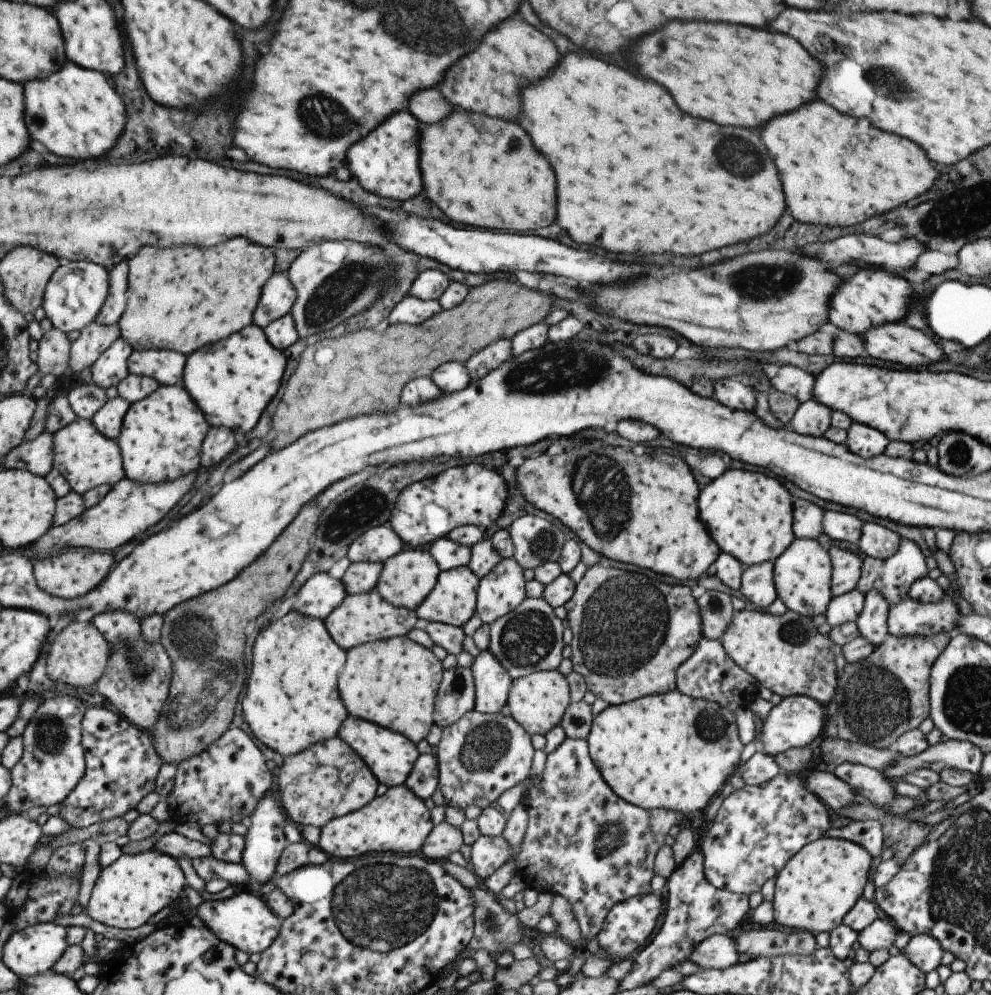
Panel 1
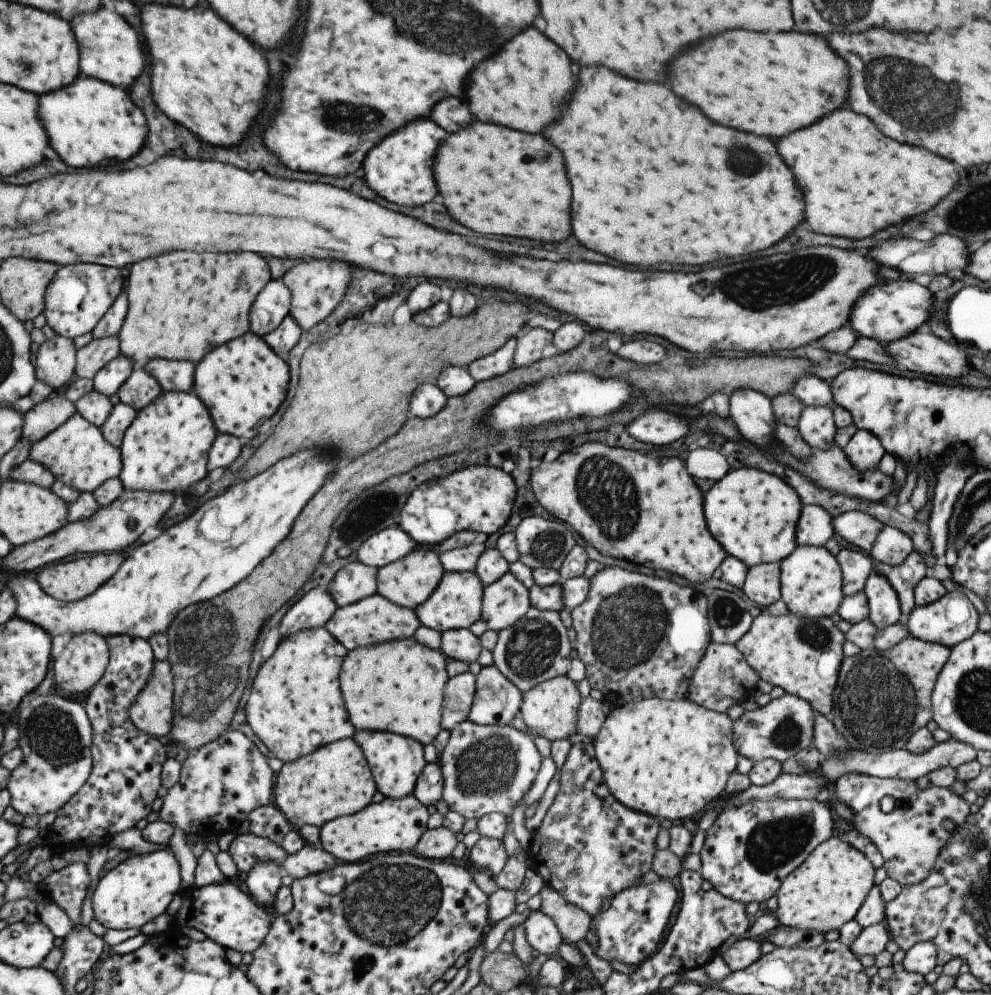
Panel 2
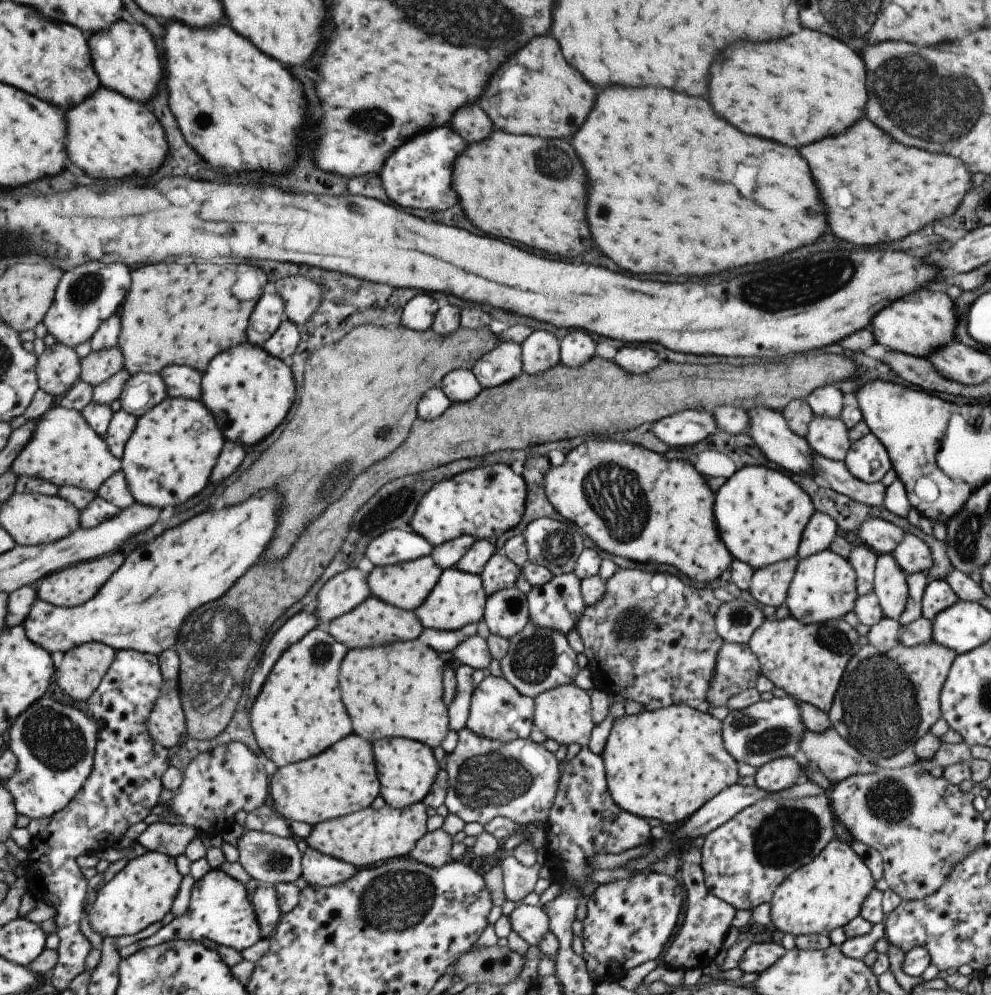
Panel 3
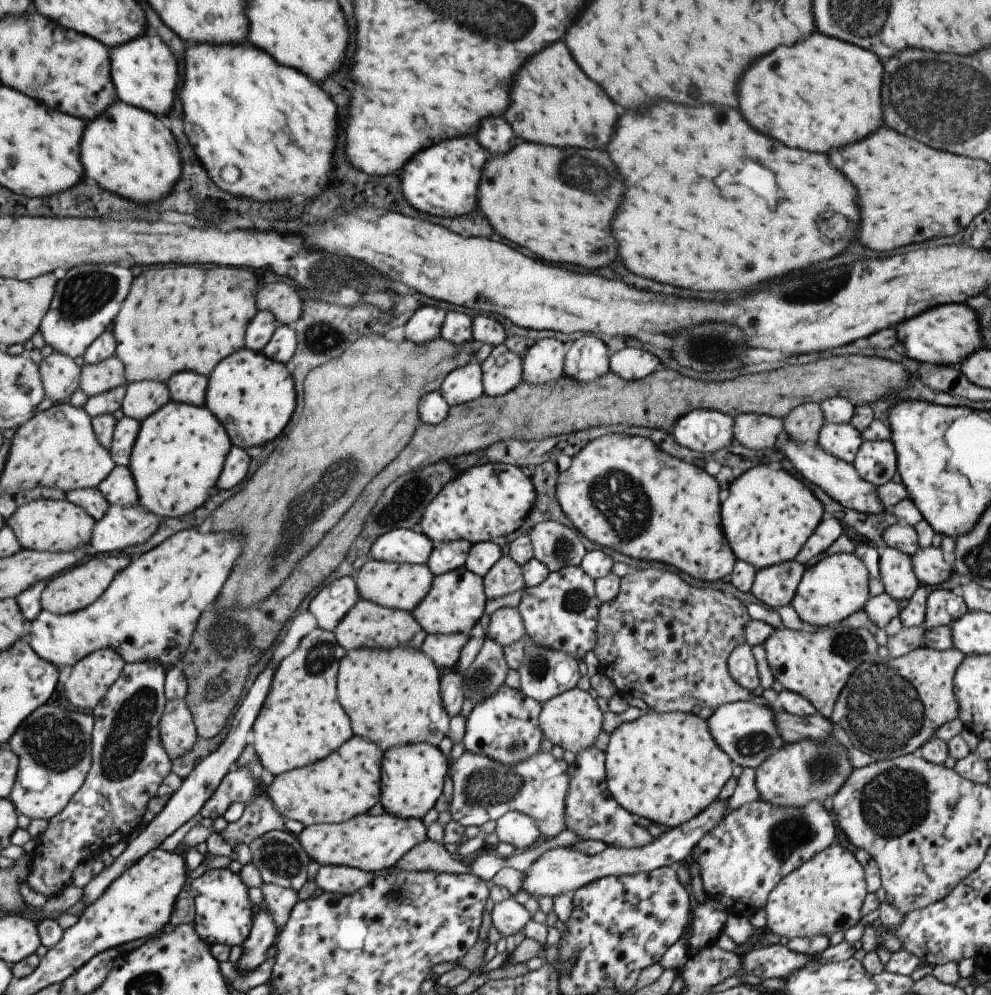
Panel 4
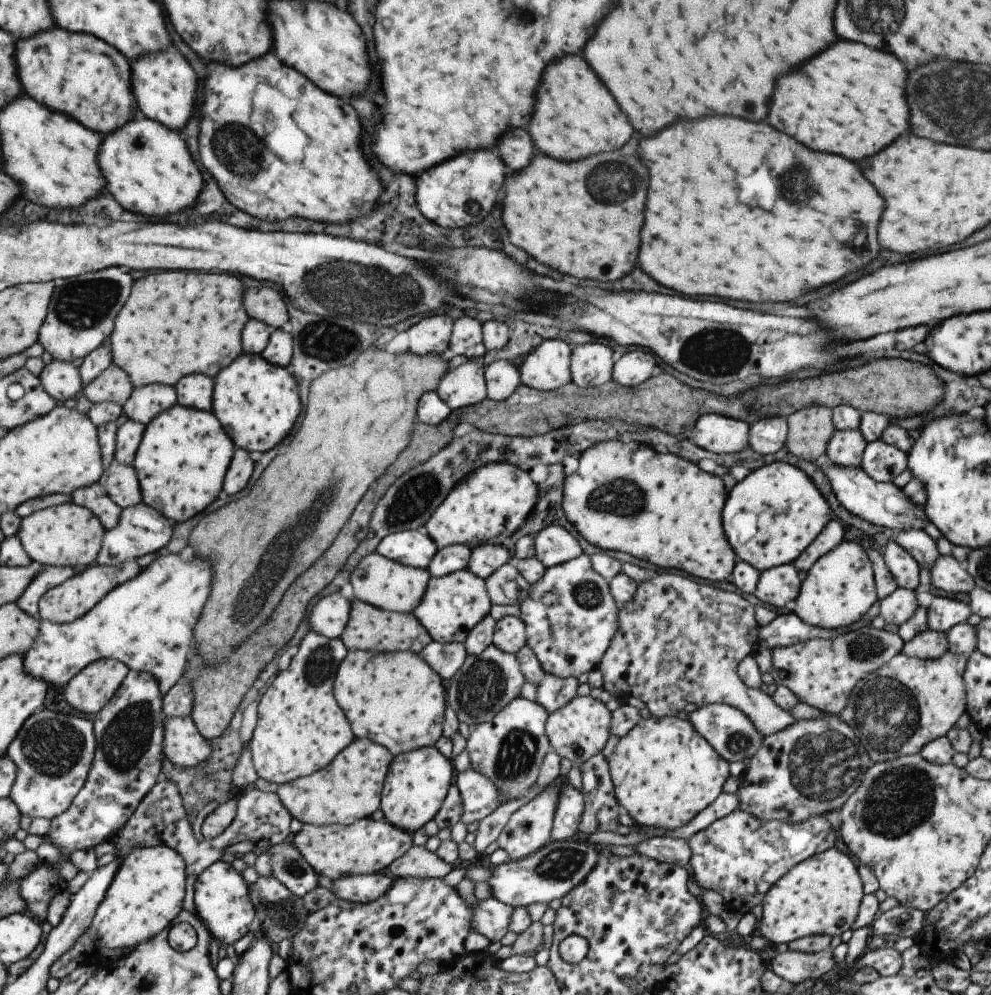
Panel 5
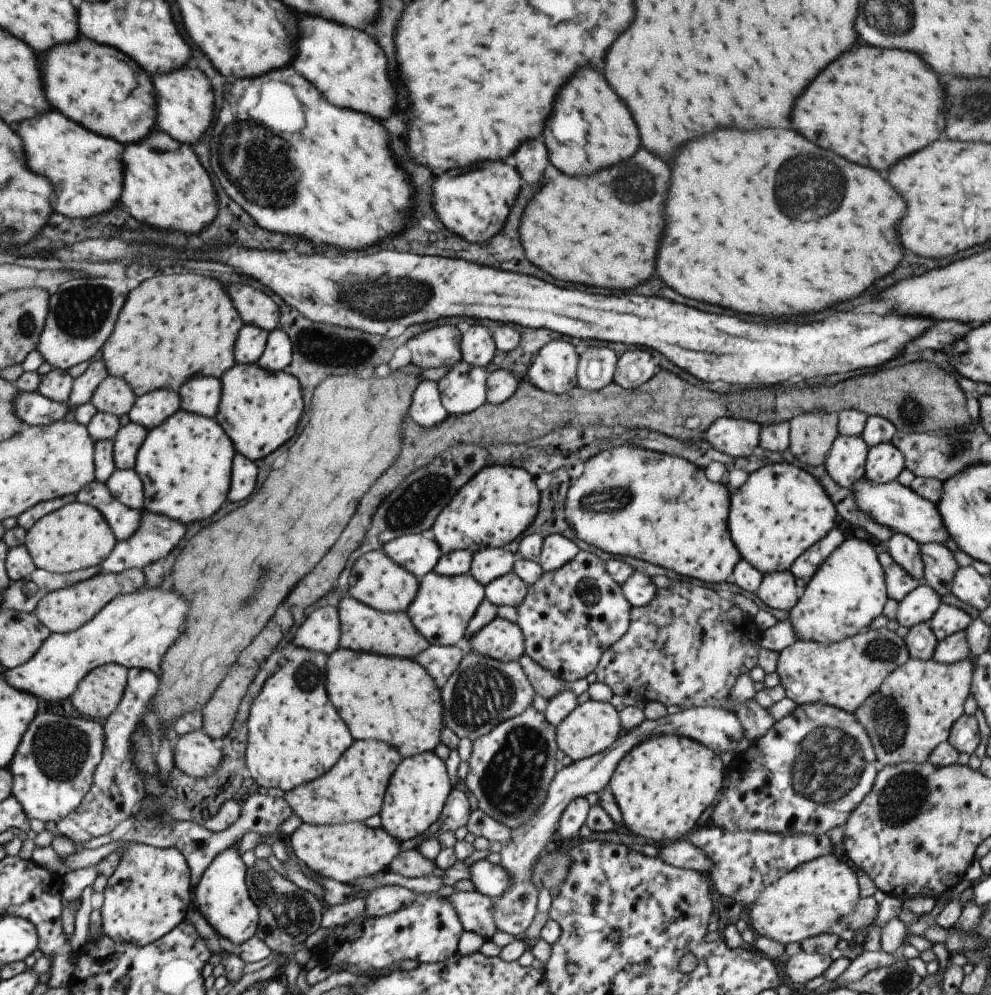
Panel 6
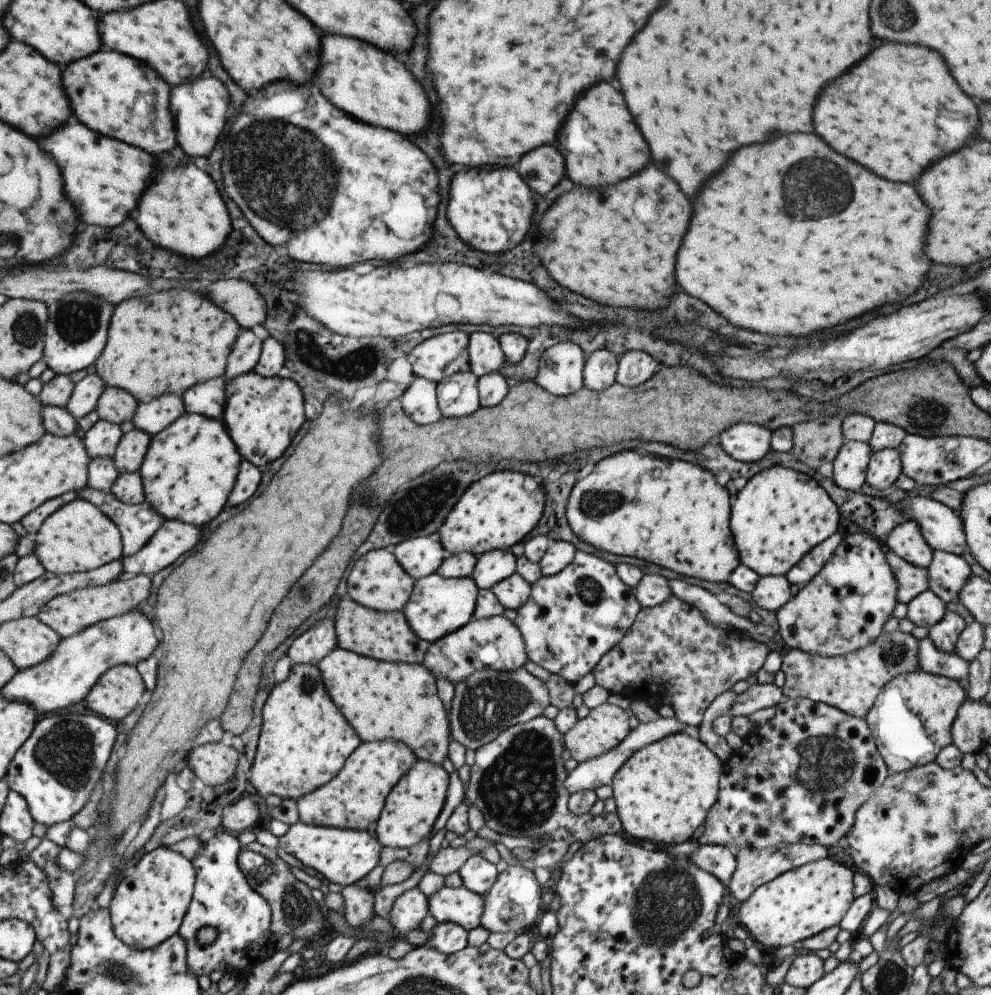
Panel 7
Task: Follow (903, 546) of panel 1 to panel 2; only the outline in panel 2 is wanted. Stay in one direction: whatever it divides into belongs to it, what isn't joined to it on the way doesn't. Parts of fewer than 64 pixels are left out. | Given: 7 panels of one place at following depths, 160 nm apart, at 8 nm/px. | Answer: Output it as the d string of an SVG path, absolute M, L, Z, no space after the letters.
M913 550L900 565L892 567L885 563L874 562L872 568L883 575L896 592L902 618L905 618L916 606L914 586L923 577L930 575L923 558Z

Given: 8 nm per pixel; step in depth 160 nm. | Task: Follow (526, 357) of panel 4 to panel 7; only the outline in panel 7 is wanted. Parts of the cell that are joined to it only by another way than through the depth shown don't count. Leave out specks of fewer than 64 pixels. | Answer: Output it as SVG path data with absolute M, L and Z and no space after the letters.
M560 342L541 353L534 381L552 395L570 395L582 387L583 367L577 344Z

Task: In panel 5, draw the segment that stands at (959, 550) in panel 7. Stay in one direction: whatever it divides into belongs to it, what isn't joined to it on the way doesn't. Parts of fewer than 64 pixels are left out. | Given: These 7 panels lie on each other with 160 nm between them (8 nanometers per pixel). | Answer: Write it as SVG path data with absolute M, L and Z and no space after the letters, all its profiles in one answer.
M830 464L830 466L823 465L820 467L824 472L825 478L829 481L838 503L851 515L890 531L892 528L897 528L897 530L901 531L921 530L928 523L923 506L916 506L914 502L911 502L903 494L901 488L895 486L892 482L877 482L868 474L865 474L860 466L857 468L845 468Z

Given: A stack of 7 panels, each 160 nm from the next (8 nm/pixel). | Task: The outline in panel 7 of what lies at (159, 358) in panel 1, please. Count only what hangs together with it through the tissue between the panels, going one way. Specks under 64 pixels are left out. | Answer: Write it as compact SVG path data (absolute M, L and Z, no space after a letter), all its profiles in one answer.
M215 378L201 384L195 384L193 388L183 392L182 403L185 413L197 413L201 416L222 420L222 412L225 402L224 386L226 379Z

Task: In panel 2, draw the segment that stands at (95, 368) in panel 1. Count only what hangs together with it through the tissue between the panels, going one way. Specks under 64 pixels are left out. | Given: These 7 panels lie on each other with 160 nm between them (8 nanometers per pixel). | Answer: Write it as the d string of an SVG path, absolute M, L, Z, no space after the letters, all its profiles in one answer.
M119 354L102 366L92 378L93 389L107 398L115 394L117 389L127 380L133 369L132 362Z

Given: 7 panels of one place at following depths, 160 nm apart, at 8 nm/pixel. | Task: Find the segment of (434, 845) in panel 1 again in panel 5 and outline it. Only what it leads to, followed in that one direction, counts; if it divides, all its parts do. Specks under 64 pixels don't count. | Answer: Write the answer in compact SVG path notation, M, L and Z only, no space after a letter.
M411 845L399 858L389 864L386 873L393 879L442 879L453 866L442 861L424 846Z

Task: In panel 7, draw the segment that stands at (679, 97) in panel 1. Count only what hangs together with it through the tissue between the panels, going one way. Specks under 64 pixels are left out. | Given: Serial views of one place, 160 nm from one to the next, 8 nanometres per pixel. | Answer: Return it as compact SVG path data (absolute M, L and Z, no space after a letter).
M885 42L873 48L857 66L827 84L813 106L813 128L823 142L895 182L917 180L929 164L969 144L975 126L975 104L949 76L945 60L929 48L911 44Z

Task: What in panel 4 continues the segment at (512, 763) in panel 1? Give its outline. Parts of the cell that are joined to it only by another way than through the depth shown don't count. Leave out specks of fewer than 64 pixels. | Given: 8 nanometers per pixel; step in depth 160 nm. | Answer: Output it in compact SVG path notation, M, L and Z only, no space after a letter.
M453 743L448 757L447 776L452 780L452 797L448 806L451 821L464 829L480 827L487 821L496 821L506 812L519 811L533 818L541 838L557 836L565 829L564 800L569 777L563 759L556 760L551 753L539 750L517 764L502 765L481 754L465 751L462 743Z

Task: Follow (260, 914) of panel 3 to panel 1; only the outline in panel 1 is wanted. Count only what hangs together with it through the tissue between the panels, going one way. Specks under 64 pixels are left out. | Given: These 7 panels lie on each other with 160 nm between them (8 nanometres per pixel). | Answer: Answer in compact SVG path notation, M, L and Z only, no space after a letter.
M268 791L259 799L248 820L245 821L247 830L243 836L244 849L242 850L242 861L240 863L243 865L245 872L259 884L265 884L277 876L275 867L277 866L278 856L288 845L280 826L283 818L285 819L285 814L281 815L277 802L273 801L271 793Z

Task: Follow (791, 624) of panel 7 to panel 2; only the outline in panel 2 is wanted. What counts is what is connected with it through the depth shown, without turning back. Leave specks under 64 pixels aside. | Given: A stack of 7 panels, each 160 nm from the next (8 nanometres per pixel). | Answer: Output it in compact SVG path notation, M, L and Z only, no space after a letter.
M796 545L779 564L780 599L789 613L806 619L816 619L829 617L836 612L844 597L842 574L837 560L824 546Z

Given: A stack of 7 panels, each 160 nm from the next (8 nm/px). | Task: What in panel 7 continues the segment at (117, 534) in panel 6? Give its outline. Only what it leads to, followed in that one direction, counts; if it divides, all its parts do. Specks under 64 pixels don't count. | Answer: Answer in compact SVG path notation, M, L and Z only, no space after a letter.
M86 486L77 493L77 498L90 502L115 523L120 532L122 558L130 557L144 547L165 520L144 500L139 504L126 505L110 491L94 491Z

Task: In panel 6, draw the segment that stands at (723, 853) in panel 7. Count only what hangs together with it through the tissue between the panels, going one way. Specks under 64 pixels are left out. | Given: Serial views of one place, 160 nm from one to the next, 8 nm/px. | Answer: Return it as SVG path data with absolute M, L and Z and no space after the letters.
M686 838L656 845L659 857L671 866L682 869L693 869L707 872L712 866L712 860L700 849L694 847Z

